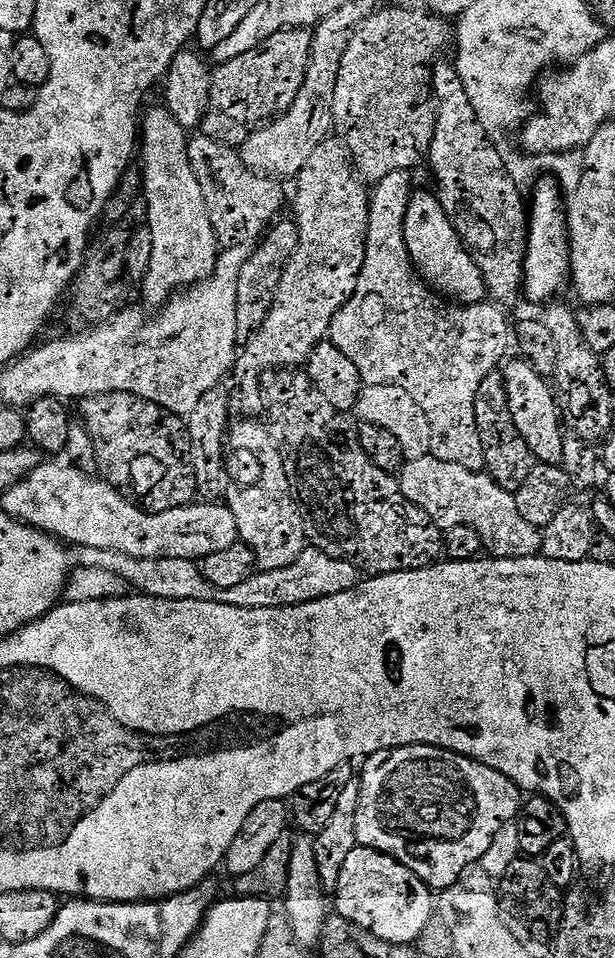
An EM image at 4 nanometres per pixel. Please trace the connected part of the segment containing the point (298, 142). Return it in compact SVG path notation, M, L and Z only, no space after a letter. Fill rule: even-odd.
M324 44L315 45L304 75L302 90L298 90L298 98L294 98L290 110L272 123L255 129L244 148L239 149L245 166L265 178L297 177L310 154L314 154L313 149L333 131L332 89L336 86L336 69L340 67L340 57L339 51L331 52Z

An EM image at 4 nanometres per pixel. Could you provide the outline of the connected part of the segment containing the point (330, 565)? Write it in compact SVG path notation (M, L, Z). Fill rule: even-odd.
M307 548L300 555L300 559L294 561L285 568L269 568L267 571L257 571L242 592L238 594L237 589L218 589L205 578L199 563L190 560L173 561L164 558L159 561L153 570L151 579L157 581L163 578L164 588L151 589L150 595L156 600L167 600L169 596L174 600L213 600L217 604L229 604L234 608L247 608L249 605L272 605L274 607L292 607L295 604L310 603L316 599L329 598L334 594L342 594L355 588L358 583L358 573L350 562L334 562L334 558L326 558L322 551ZM168 591L168 592L167 592ZM248 595L248 600L244 596Z

